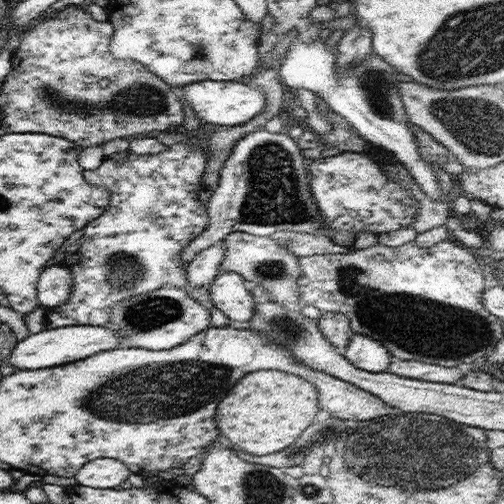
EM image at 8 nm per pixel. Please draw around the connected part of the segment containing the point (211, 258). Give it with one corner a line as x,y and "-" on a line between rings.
222,243
201,250
187,264
188,287
210,286
221,273
226,247

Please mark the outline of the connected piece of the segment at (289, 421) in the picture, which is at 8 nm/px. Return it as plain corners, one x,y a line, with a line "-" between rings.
260,370
244,376
218,404
216,426
232,444
255,456
266,456
290,446
319,409
318,391
311,382
278,370

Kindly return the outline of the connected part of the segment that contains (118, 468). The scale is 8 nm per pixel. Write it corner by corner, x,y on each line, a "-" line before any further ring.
96,458
84,464
74,478
80,486
117,489
130,475
126,465
117,459

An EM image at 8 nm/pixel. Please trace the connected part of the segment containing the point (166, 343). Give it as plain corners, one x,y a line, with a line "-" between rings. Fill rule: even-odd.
166,286
121,300
112,309
111,319
106,327
119,332
123,346
168,350
210,327
210,310
196,302
185,288

